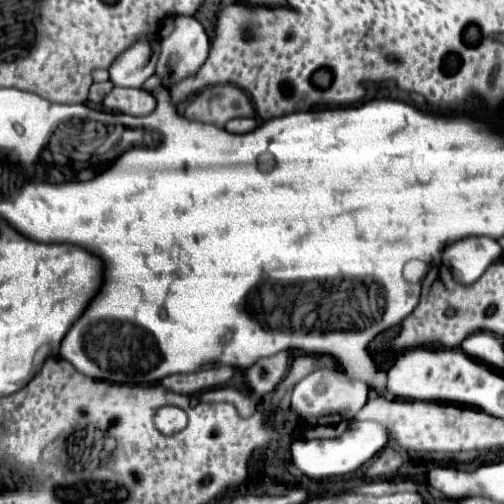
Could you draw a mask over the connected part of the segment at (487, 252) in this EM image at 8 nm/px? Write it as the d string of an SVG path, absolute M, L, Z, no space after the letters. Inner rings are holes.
M467 237L443 251L443 263L461 285L475 283L485 269L501 259L503 249L491 237Z

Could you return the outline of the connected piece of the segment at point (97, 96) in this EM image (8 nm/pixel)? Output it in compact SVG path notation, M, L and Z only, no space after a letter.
M105 81L105 83L93 83L91 89L89 89L89 103L95 103L99 105L103 101L103 97L113 89L115 85L111 81Z

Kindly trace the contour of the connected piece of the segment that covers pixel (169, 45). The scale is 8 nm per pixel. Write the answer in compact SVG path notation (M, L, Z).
M177 17L173 33L161 41L161 53L155 75L163 87L171 87L189 75L195 75L209 55L205 29L193 17Z

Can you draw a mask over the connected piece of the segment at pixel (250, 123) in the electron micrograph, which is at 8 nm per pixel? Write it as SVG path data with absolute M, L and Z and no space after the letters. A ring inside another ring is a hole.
M231 119L225 129L231 131L231 133L249 133L257 127L257 121L255 119Z

